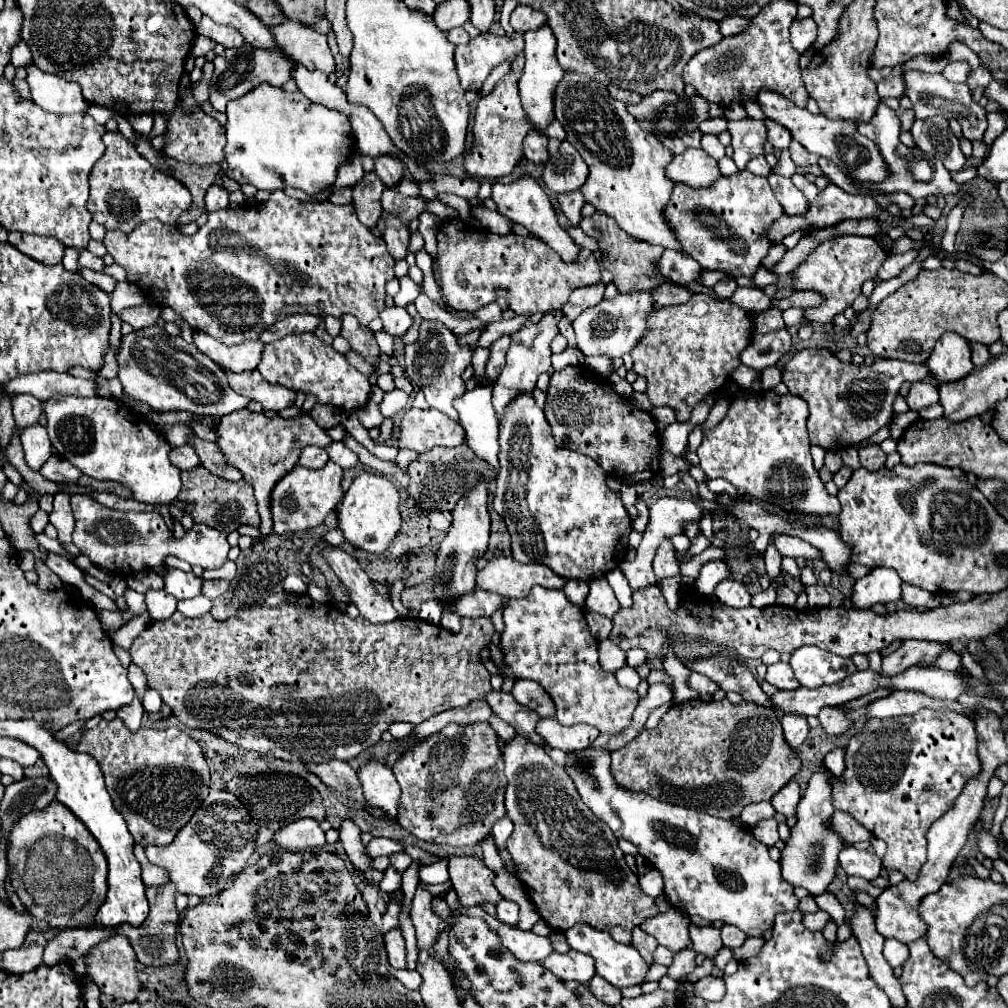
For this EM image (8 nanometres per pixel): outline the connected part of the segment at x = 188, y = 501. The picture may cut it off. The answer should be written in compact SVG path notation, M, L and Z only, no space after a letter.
M193 467L189 471L181 471L181 491L177 495L177 499L181 503L185 503L185 511L191 515L191 519L195 523L205 523L209 527L215 527L223 533L231 533L237 531L239 525L255 525L259 527L259 513L257 513L257 503L255 503L255 495L249 487L249 483L245 481L225 481L219 479L211 473L205 471L205 467Z

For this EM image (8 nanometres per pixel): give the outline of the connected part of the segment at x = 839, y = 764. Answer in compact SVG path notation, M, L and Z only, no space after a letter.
M833 749L827 755L827 767L831 769L831 773L835 775L835 779L841 779L845 773L845 761L843 761L843 749Z

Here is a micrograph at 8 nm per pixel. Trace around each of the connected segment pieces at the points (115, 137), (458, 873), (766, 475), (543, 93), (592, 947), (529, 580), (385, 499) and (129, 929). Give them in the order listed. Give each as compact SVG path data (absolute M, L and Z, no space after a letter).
M117 131L105 133L103 143L107 145L105 155L95 163L89 183L91 183L91 197L87 201L87 209L97 223L105 229L119 229L119 231L133 231L139 223L149 219L159 219L165 225L175 225L179 215L189 207L191 193L183 183L175 177L169 177L141 157L137 149Z
M475 857L449 859L449 875L457 901L461 907L481 907L485 903L497 905L503 897L493 885L495 873Z
M739 389L719 425L703 429L703 443L697 449L699 467L709 479L723 477L739 491L757 501L805 513L839 513L837 497L825 491L813 467L807 435L809 405L793 393L777 395L773 389L753 393Z
M547 23L535 31L525 31L523 37L525 37L525 59L527 61L525 61L521 81L519 81L521 103L527 113L527 119L535 125L535 129L543 131L553 121L553 89L557 87L565 71L559 67L559 61L555 57L557 39Z
M577 923L577 925L569 927L565 931L565 937L567 937L567 943L569 943L571 949L587 953L587 955L591 955L595 959L595 973L601 975L603 979L607 979L611 985L623 989L623 987L631 987L631 985L641 985L643 983L649 965L643 963L643 957L639 955L639 951L635 951L635 947L617 943L617 941L611 939L609 933L599 931L599 929L591 927L591 925L587 925L587 923Z
M511 557L493 559L477 573L477 587L483 591L493 591L503 597L523 597L531 587L541 585L545 589L563 589L565 577L553 573L541 563L517 563Z
M361 473L337 505L337 527L343 531L345 543L355 549L381 555L393 543L401 525L399 517L399 493L393 483L373 473Z
M165 883L161 887L149 887L145 891L147 899L149 899L149 917L143 921L141 927L133 927L123 923L121 925L121 933L129 939L137 959L141 965L171 965L179 959L179 951L175 945L175 933L177 933L177 921L179 921L179 913L175 909L175 885L173 883Z

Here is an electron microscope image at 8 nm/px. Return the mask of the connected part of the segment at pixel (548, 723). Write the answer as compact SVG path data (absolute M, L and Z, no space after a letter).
M545 717L539 719L535 731L545 739L549 747L561 749L561 751L573 751L573 749L585 749L589 747L599 731L591 725L573 725L573 727L563 727L555 717Z

